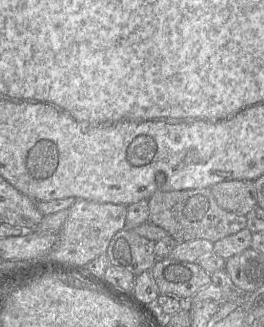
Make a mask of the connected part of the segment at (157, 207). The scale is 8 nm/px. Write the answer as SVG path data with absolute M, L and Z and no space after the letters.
M209 188L157 191L147 201L149 207L148 221L163 228L177 242L206 239L215 243L224 237L239 232L246 228L247 225L247 217L245 215L235 214L221 208L217 204Z

